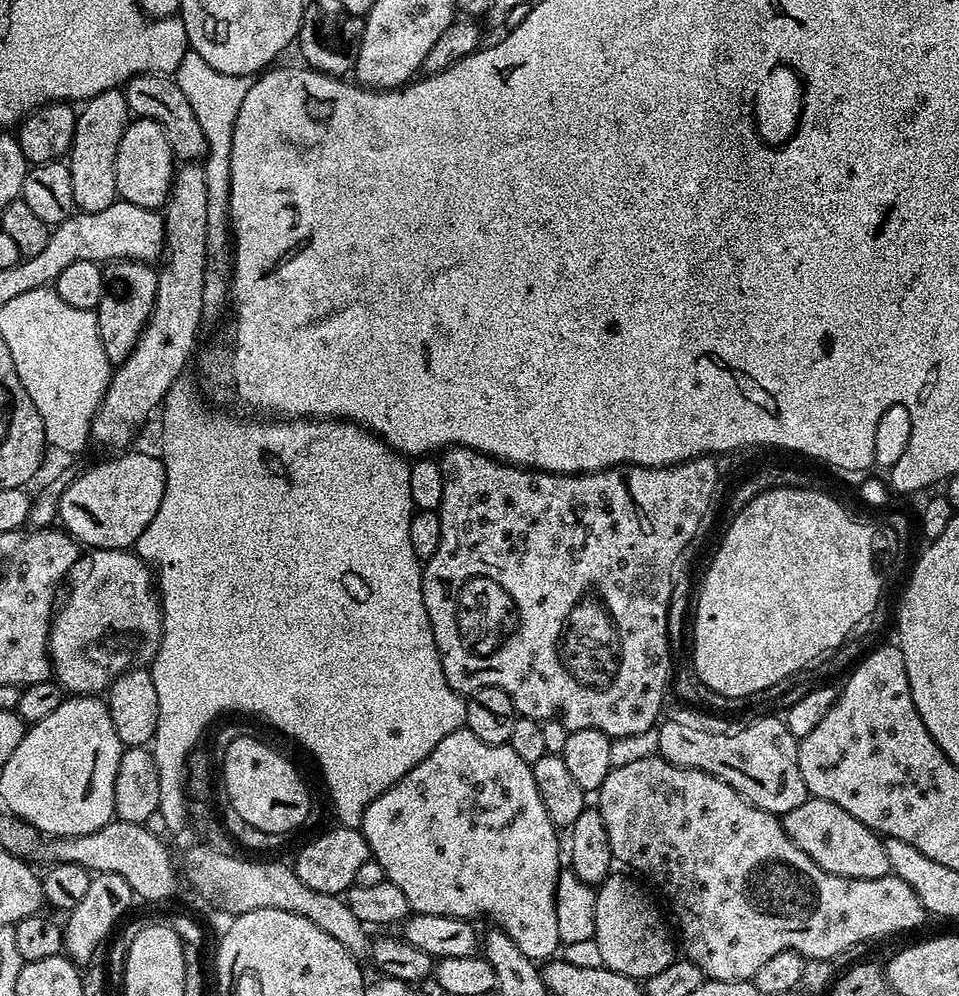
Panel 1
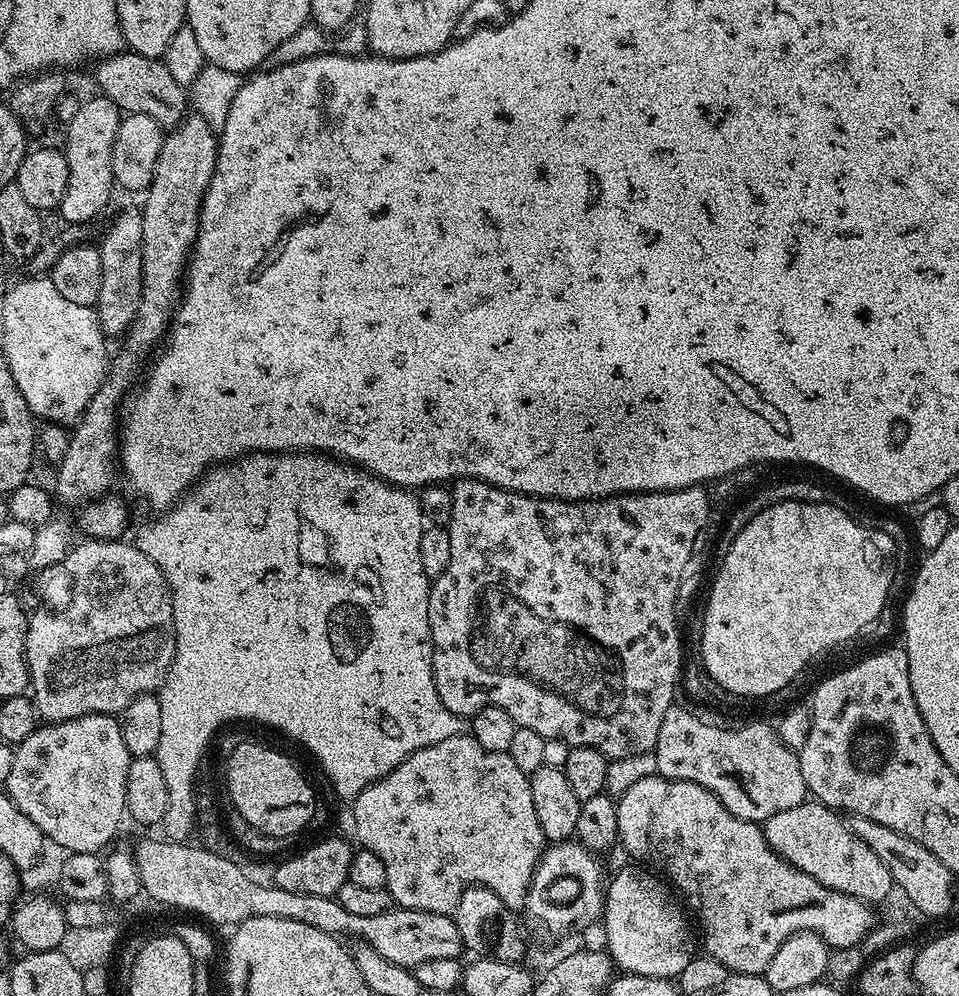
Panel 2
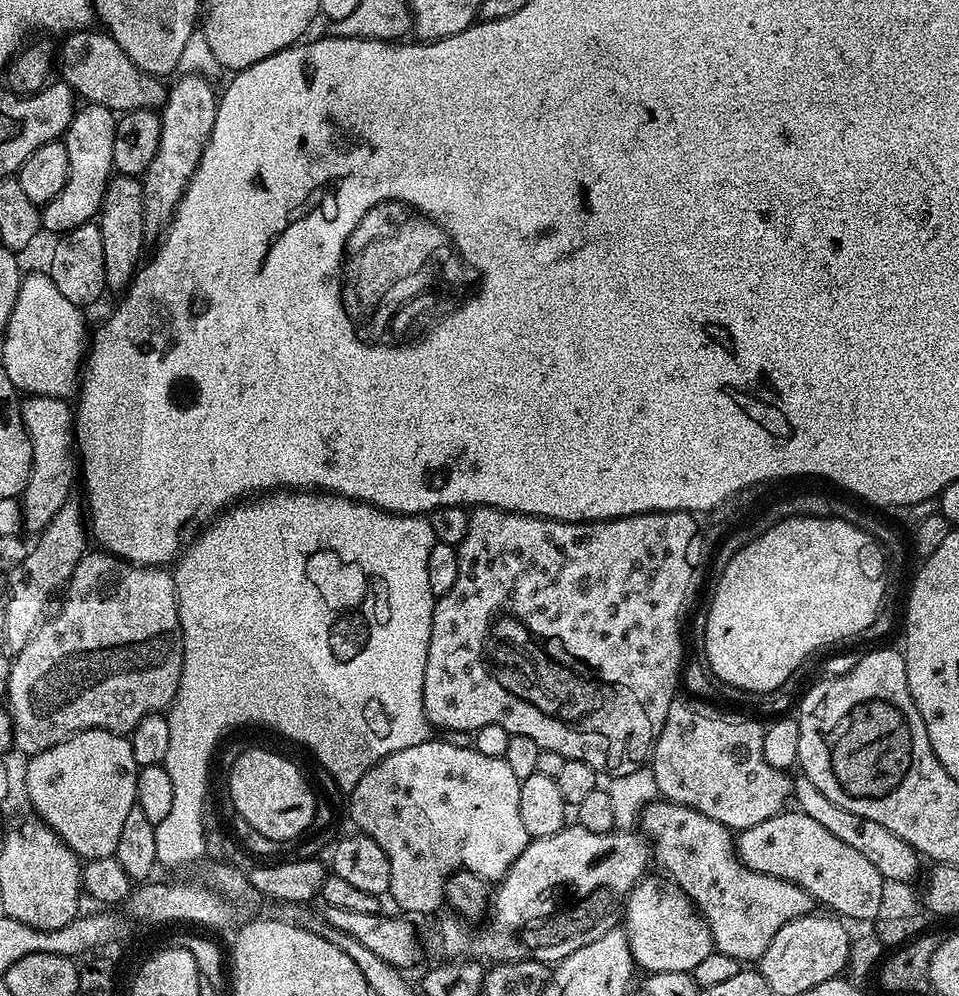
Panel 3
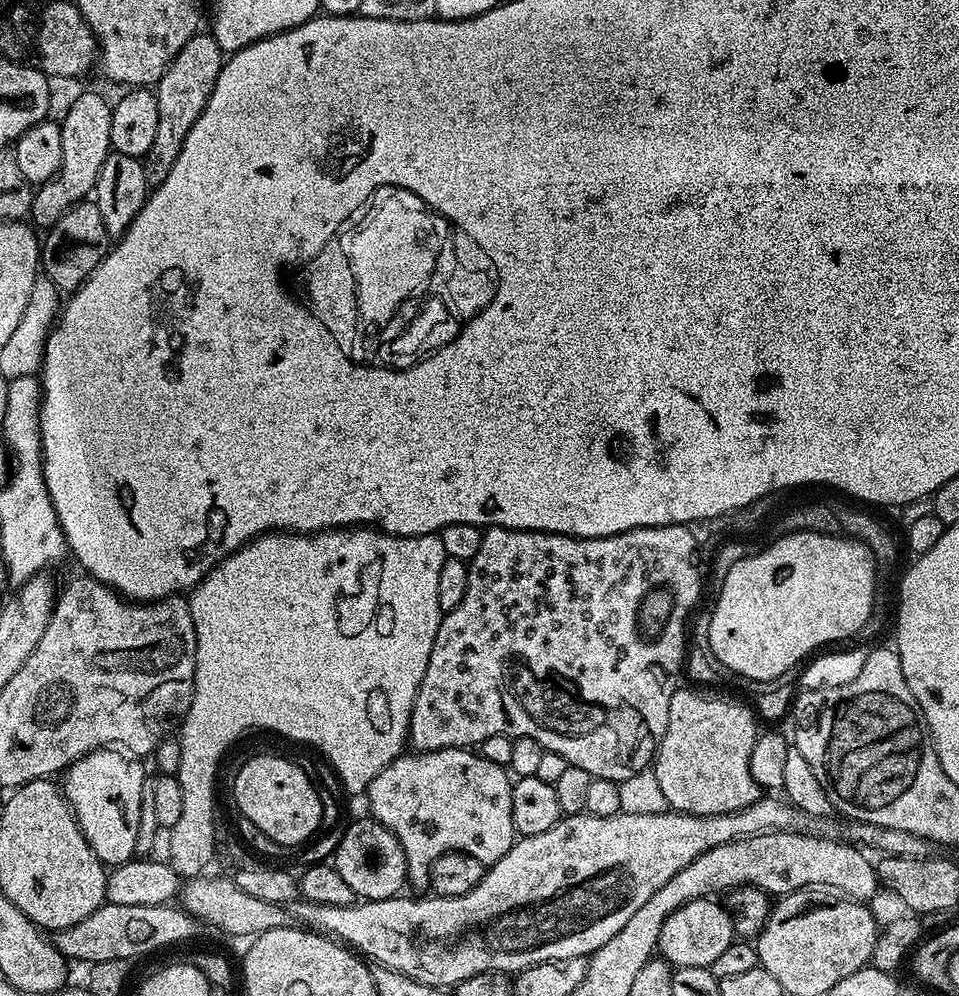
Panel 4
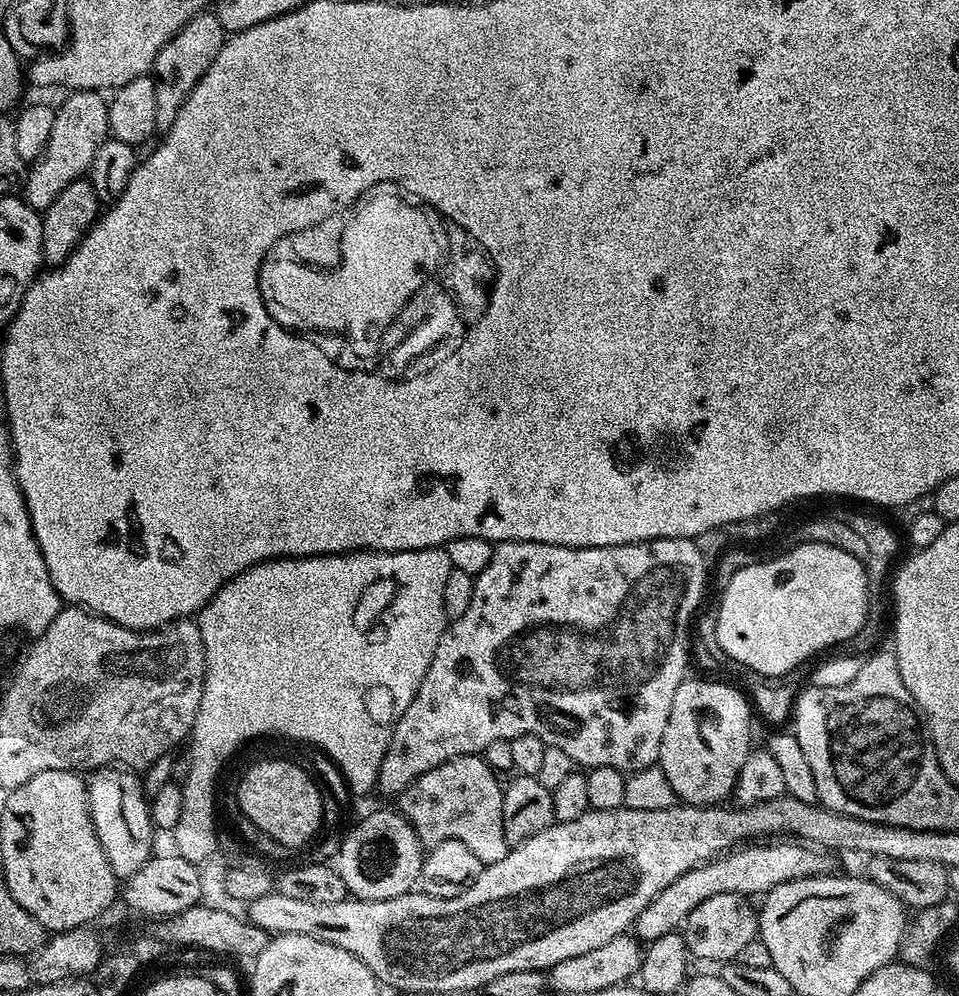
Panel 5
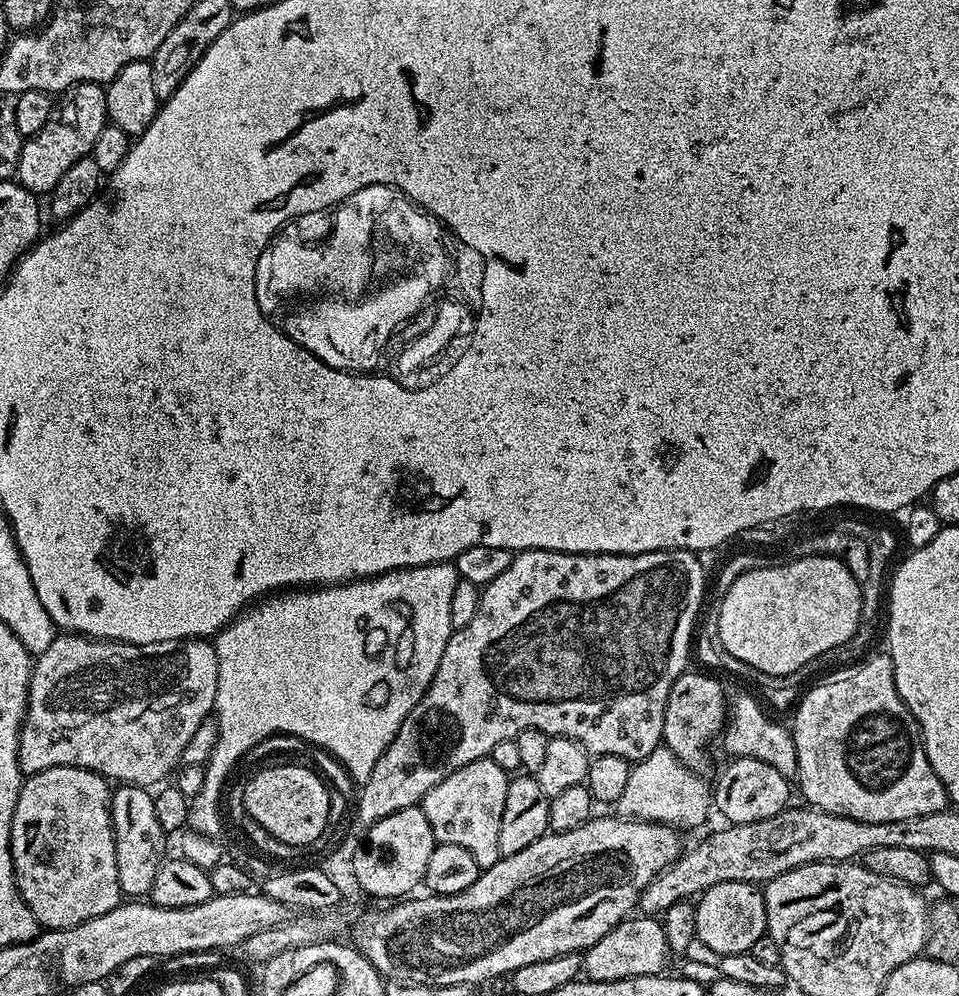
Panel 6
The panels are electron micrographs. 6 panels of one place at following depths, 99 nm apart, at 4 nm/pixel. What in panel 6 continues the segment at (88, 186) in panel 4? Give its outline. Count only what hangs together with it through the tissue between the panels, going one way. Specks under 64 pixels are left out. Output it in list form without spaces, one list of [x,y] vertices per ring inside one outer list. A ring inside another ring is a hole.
[[[75,84],[73,88],[59,93],[50,118],[46,118],[46,126],[21,143],[15,179],[26,190],[51,194],[54,186],[58,186],[58,178],[62,178],[62,174],[66,174],[74,162],[83,156],[91,156],[92,147],[98,142],[98,134],[102,134],[107,123],[106,91],[101,85]]]

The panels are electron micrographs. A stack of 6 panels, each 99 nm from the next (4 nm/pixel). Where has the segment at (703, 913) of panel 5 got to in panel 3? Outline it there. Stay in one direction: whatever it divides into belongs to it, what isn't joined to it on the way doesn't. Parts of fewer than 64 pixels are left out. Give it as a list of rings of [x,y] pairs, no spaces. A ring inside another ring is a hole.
[[[645,875],[632,889],[622,913],[622,927],[628,933],[635,967],[644,968],[645,973],[662,970],[692,973],[698,962],[703,962],[714,951],[708,921],[671,878],[652,875]]]

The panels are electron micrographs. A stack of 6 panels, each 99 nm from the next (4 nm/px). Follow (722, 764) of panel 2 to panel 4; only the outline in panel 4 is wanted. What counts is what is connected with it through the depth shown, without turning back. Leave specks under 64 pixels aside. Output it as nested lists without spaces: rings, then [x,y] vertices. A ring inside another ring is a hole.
[[[685,686],[677,687],[674,698],[670,698],[670,718],[666,722],[666,734],[662,734],[662,742],[656,748],[654,771],[658,778],[658,786],[662,786],[662,794],[666,798],[669,809],[673,812],[685,812],[691,816],[713,816],[714,814],[730,814],[734,810],[742,810],[759,800],[762,790],[758,782],[754,782],[754,774],[750,774],[750,750],[754,750],[754,742],[758,735],[758,716],[747,703],[739,704],[736,700],[719,700],[716,696],[699,696]]]

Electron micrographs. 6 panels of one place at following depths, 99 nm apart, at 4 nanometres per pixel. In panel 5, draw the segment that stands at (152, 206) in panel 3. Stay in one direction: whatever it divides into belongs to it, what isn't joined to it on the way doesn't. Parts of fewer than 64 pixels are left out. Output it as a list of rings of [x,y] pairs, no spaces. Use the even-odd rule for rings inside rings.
[[[205,10],[190,22],[186,22],[186,26],[182,26],[182,30],[178,30],[178,34],[174,34],[174,38],[166,42],[166,46],[162,46],[154,65],[154,118],[157,129],[167,130],[174,126],[174,120],[178,118],[194,86],[203,78],[206,70],[210,70],[214,58],[218,58],[225,39],[224,27],[222,22],[218,22],[215,11]]]

